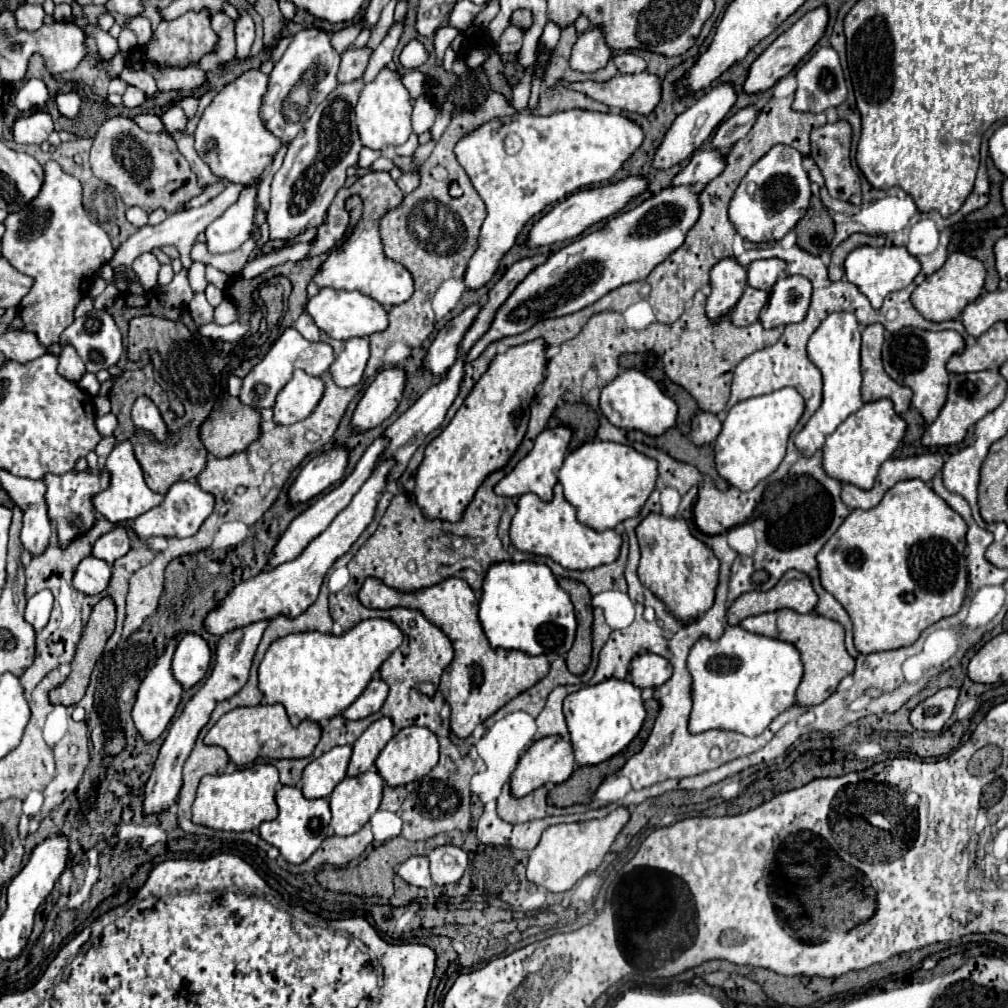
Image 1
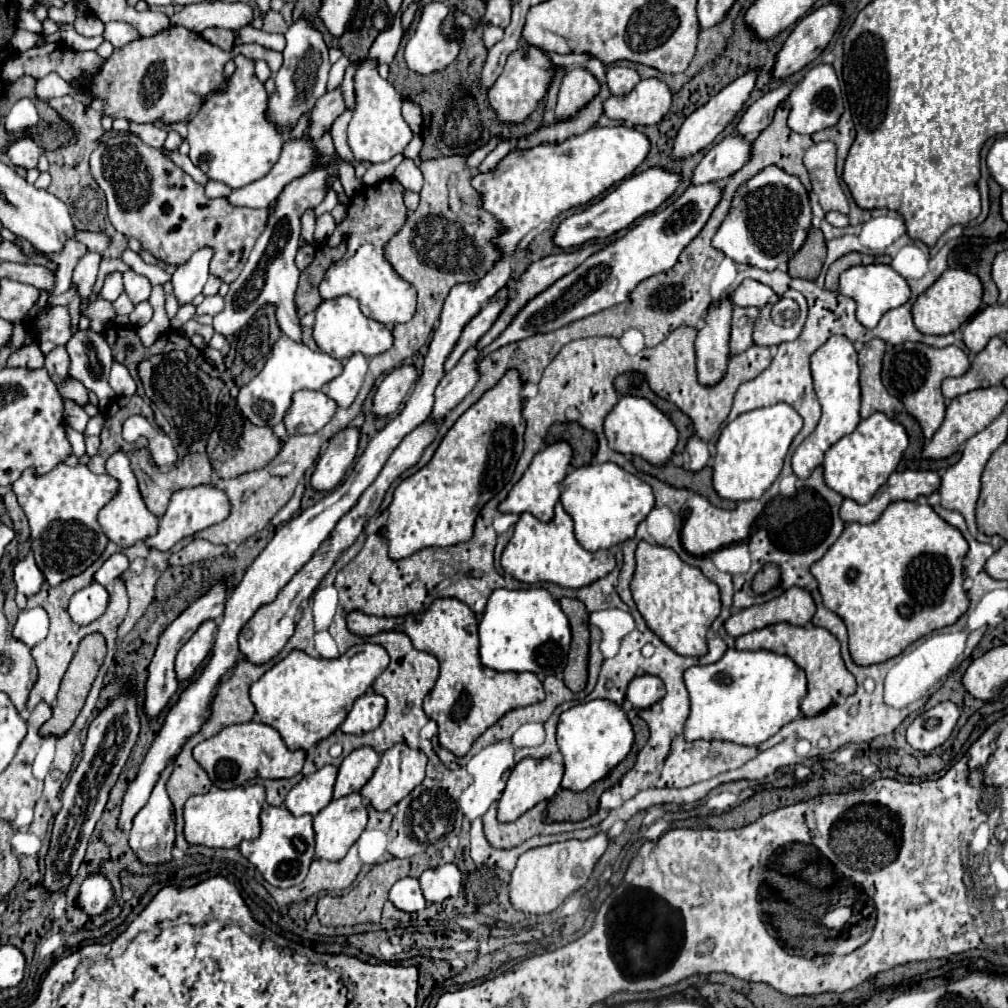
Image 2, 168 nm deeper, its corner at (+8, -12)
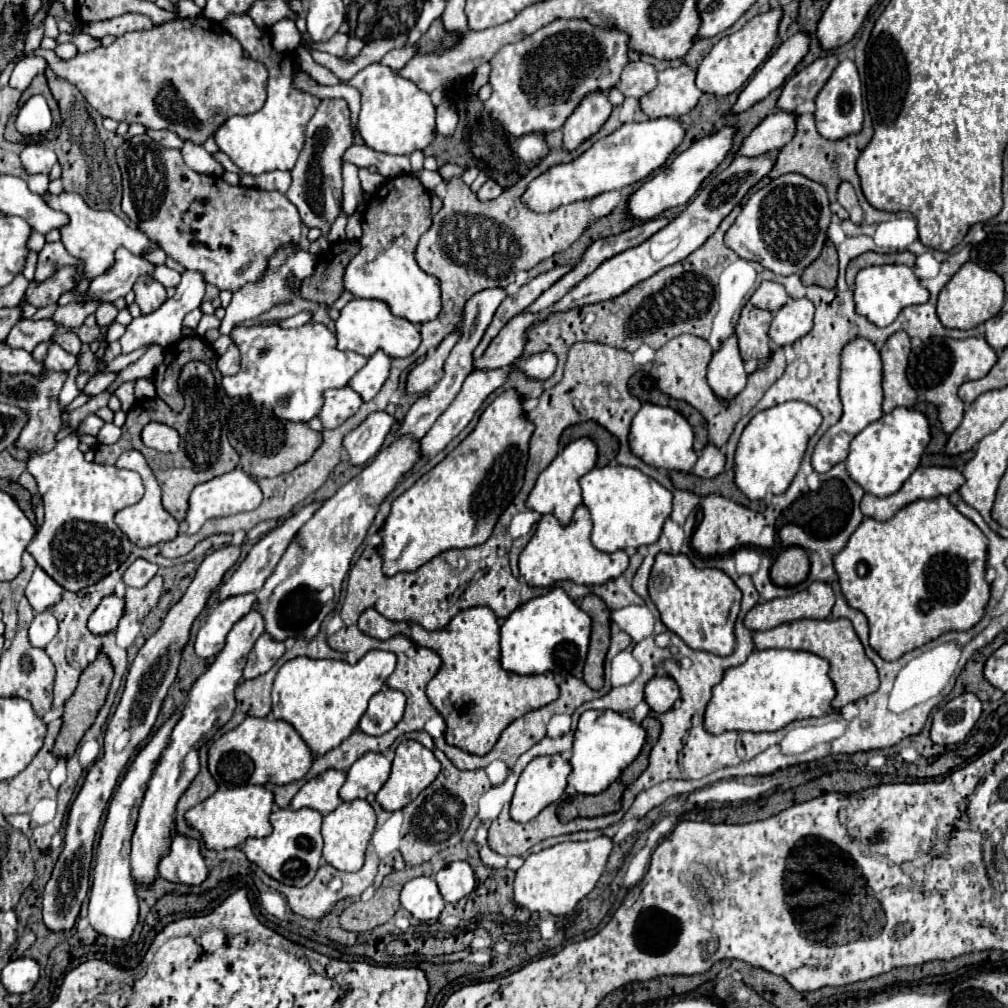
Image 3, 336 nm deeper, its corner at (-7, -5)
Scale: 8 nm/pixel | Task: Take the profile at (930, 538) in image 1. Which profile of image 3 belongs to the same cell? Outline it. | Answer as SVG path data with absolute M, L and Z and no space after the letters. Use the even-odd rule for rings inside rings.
M936 497L914 501L888 521L866 517L848 545L834 557L834 569L850 607L862 611L870 623L870 647L884 659L896 661L904 653L926 645L948 631L968 631L986 613L990 585L986 583L986 535L948 501Z

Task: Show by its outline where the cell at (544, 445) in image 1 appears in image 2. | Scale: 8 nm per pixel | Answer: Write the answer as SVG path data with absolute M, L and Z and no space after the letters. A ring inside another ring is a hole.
M555 442L555 444L549 444L545 450L539 450L533 456L523 478L509 490L507 498L499 504L499 512L511 512L511 514L531 512L541 522L549 522L553 518L553 506L561 494L559 484L567 474L569 462L571 462L571 446L567 442Z

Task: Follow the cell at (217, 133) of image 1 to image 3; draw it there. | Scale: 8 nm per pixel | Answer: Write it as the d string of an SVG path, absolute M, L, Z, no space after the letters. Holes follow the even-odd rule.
M248 13L242 15L228 15L224 21L220 21L220 25L232 33L232 37L236 37L240 41L240 45L250 53L252 59L264 63L270 71L270 79L268 79L268 99L264 103L264 107L254 113L254 115L244 115L244 117L230 117L214 135L218 147L244 171L250 175L262 175L268 171L276 171L276 169L292 169L296 165L296 159L300 155L300 149L304 145L304 131L306 131L306 123L310 121L310 117L314 115L316 107L320 105L320 99L300 91L294 87L294 75L298 71L294 55L290 53L278 53L272 47L272 39L270 39L270 31L268 29L260 29L250 17Z

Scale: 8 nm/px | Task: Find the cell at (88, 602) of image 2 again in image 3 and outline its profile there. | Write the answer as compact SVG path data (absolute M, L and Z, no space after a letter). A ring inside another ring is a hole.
M110 595L102 599L98 609L88 619L88 629L92 635L106 635L118 627L118 621L124 613L124 599L118 595Z

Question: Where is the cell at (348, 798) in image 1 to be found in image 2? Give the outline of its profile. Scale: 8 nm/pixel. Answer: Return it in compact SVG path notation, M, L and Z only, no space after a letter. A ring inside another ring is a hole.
M353 792L345 798L331 800L315 818L317 858L341 860L351 844L367 826L367 808L363 796Z

